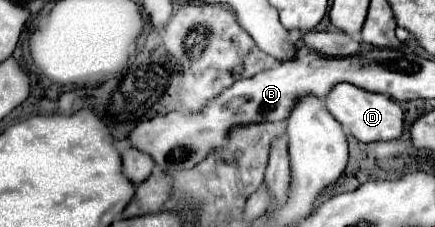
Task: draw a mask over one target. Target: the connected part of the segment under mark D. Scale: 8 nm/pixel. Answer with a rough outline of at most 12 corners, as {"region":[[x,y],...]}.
{"region":[[338,84],[330,114],[360,142],[394,140],[404,110],[382,94]]}

